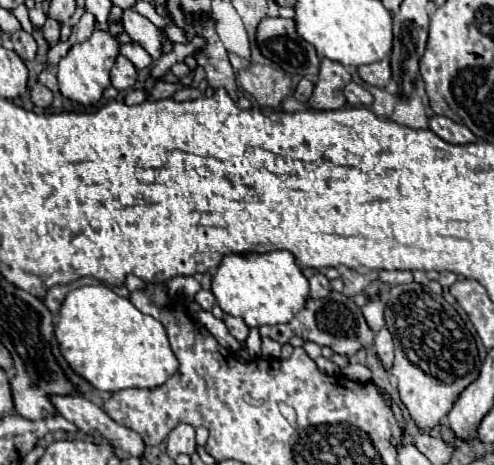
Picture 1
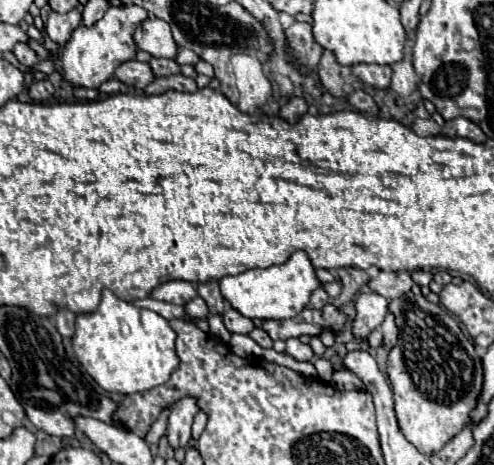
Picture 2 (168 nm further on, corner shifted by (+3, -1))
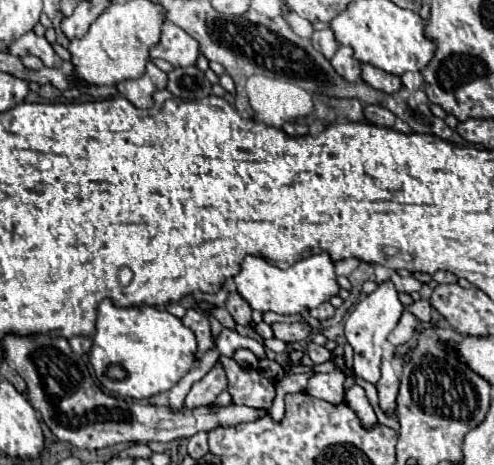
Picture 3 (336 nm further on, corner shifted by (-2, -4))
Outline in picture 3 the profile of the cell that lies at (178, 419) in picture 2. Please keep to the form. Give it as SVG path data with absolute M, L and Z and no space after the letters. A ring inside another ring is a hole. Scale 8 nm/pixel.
M216 361L216 365L200 379L192 385L190 393L186 395L184 407L202 407L202 405L210 405L216 401L216 397L228 387L228 379L226 379L226 371L222 367L220 361Z

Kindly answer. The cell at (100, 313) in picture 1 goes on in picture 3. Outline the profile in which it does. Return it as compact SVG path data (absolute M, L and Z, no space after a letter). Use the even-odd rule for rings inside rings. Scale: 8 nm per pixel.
M104 299L98 307L96 335L92 339L90 363L104 389L110 393L150 399L152 395L172 389L196 363L196 335L182 319L150 305L116 307Z

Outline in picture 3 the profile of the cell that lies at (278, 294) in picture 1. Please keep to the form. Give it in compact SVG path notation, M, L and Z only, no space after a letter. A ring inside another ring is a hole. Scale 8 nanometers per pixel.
M318 253L308 259L300 259L286 271L268 263L264 257L246 255L240 273L234 277L234 283L238 293L250 303L252 309L274 311L280 315L296 315L296 313L310 311L320 303L330 301L330 297L338 295L340 291L334 273L334 261L330 259L328 253Z

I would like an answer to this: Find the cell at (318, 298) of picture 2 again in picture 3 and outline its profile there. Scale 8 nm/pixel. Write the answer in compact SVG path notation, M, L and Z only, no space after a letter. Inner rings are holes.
M322 303L322 305L318 305L316 309L312 309L310 315L316 317L318 321L326 321L326 319L330 319L330 317L334 315L334 307L332 307L330 303Z

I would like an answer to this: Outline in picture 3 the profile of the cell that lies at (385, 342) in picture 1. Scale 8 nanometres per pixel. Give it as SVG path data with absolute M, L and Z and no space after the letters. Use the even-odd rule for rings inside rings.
M404 311L400 323L398 323L396 329L388 335L388 341L390 341L392 345L404 345L406 341L412 339L412 335L414 335L416 329L418 329L418 325L420 325L418 317L412 315L410 311Z

